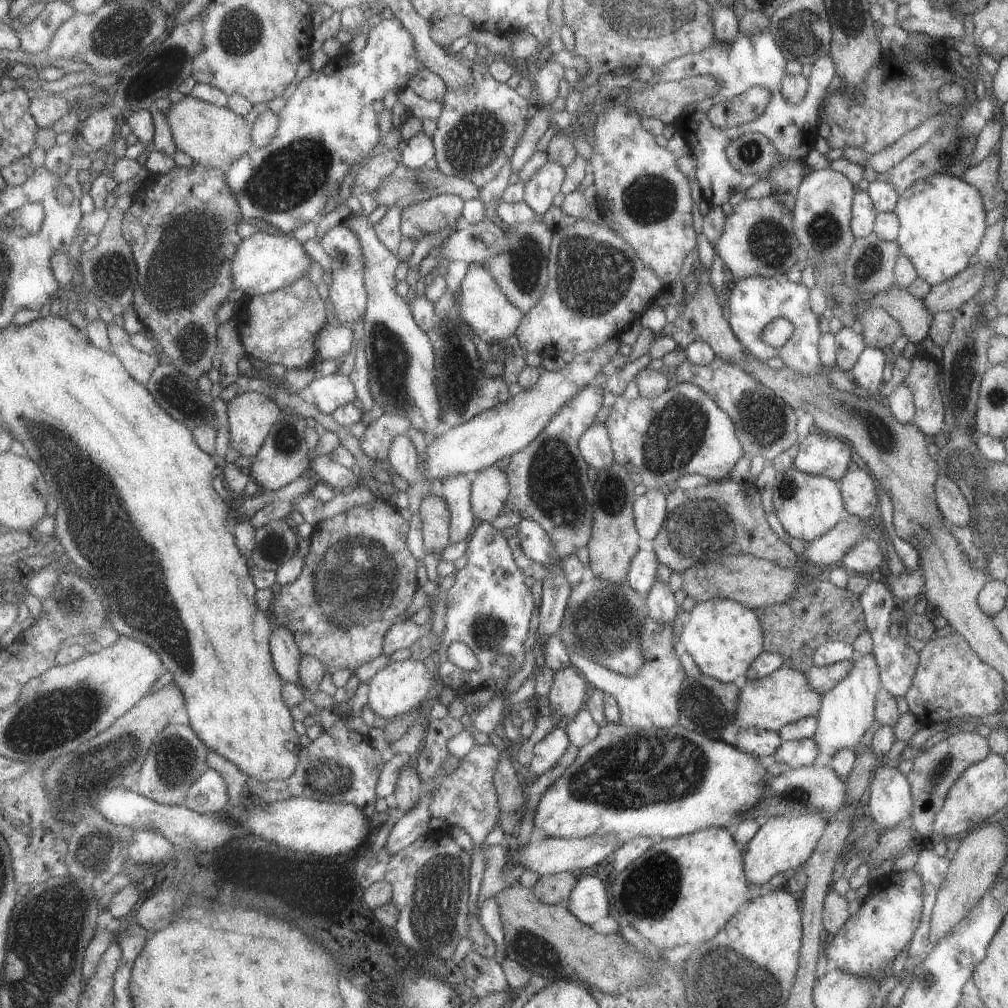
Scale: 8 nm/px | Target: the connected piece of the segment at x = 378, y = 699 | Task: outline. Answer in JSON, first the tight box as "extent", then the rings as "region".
{"extent":[367,656,437,720],"region":[[[413,656],[403,662],[391,662],[387,668],[377,672],[367,682],[367,690],[369,690],[369,704],[367,706],[375,714],[383,716],[385,720],[403,718],[405,714],[411,714],[413,710],[417,710],[425,700],[429,700],[429,696],[437,684],[435,680],[437,680],[437,670],[431,666],[425,666],[421,660],[415,660]]]}

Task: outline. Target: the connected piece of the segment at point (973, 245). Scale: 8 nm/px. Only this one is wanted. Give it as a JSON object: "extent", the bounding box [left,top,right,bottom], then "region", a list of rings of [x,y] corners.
{"extent":[893,174,987,286],"region":[[[935,174],[911,184],[899,196],[893,212],[899,220],[899,234],[895,240],[899,244],[899,252],[909,258],[917,278],[929,286],[937,286],[965,270],[987,228],[987,212],[979,190],[949,174]]]}

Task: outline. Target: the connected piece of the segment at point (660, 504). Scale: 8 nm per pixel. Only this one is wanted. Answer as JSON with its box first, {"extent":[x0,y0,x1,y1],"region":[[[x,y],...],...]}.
{"extent":[635,492,669,540],"region":[[[645,492],[641,498],[637,498],[635,506],[635,524],[645,540],[655,540],[663,526],[667,524],[669,514],[669,496],[665,492]]]}

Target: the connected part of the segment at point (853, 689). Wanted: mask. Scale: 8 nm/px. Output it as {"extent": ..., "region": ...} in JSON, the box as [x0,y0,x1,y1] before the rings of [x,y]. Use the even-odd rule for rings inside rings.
{"extent":[813,652,881,756],"region":[[[853,652],[849,660],[851,660],[851,668],[847,676],[841,678],[837,686],[833,686],[821,696],[821,708],[817,710],[817,730],[813,734],[813,740],[819,748],[819,754],[825,756],[833,756],[837,750],[845,750],[845,748],[853,750],[855,746],[859,746],[861,736],[875,720],[875,700],[881,690],[875,656]]]}

